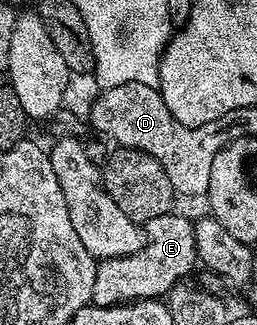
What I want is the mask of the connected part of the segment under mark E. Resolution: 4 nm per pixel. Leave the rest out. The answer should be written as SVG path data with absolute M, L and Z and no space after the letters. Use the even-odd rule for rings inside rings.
M172 211L163 217L152 218L146 223L146 245L139 252L123 258L109 258L98 262L90 299L94 306L113 307L126 302L136 302L138 299L162 298L168 294L174 284L182 282L188 276L186 274L198 262L197 250L195 249L194 222L178 213Z

